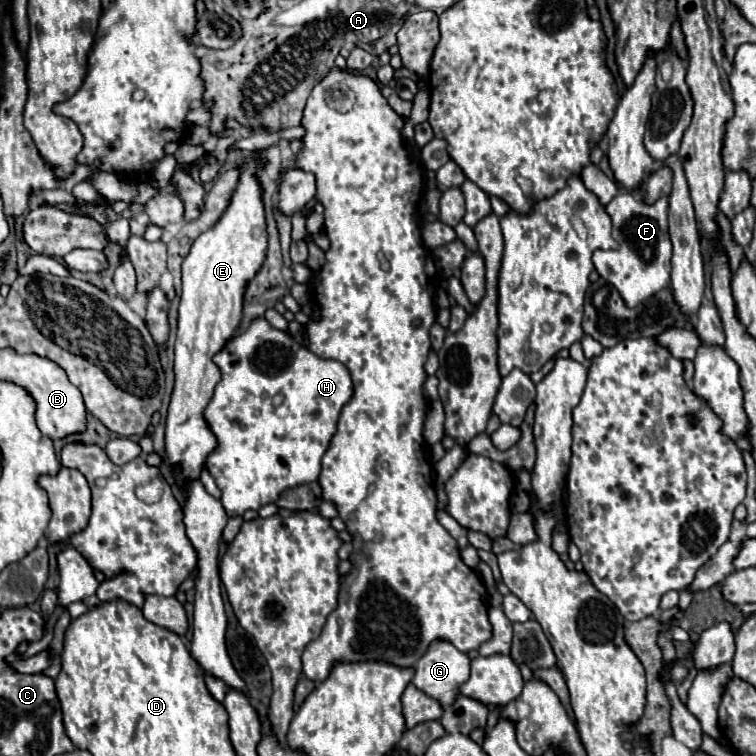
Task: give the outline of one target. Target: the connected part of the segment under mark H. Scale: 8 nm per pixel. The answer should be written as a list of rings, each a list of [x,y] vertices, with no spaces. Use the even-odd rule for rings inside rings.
[[[265,317],[253,319],[251,325],[249,325],[245,331],[235,333],[235,335],[225,343],[225,347],[213,357],[213,361],[215,361],[215,365],[217,365],[219,371],[221,371],[221,381],[219,381],[217,387],[215,387],[213,399],[211,399],[209,405],[203,409],[203,419],[207,421],[209,429],[213,431],[215,439],[217,439],[217,447],[207,455],[205,467],[207,467],[207,471],[211,473],[211,477],[215,479],[217,487],[221,489],[221,503],[223,503],[227,515],[229,515],[229,517],[241,517],[241,515],[243,515],[245,511],[249,511],[249,509],[255,509],[255,511],[257,511],[259,507],[263,507],[263,505],[267,505],[267,503],[275,503],[275,501],[279,499],[279,495],[281,495],[285,489],[293,489],[293,487],[299,487],[299,485],[305,485],[305,483],[313,483],[313,481],[319,477],[319,473],[321,473],[321,457],[323,457],[323,453],[325,453],[327,447],[329,447],[329,439],[333,437],[333,431],[335,431],[335,427],[337,427],[337,419],[339,419],[341,407],[343,407],[343,405],[351,399],[351,395],[353,395],[353,381],[351,381],[351,375],[349,375],[349,371],[347,371],[347,367],[345,367],[343,363],[333,361],[333,359],[321,359],[321,357],[313,355],[307,347],[299,345],[287,331],[281,331],[281,329],[271,327],[271,325],[267,323]],[[279,391],[285,395],[285,401],[283,401],[279,407],[275,407],[275,405],[271,403],[271,399],[273,399],[273,395],[279,393]]]

